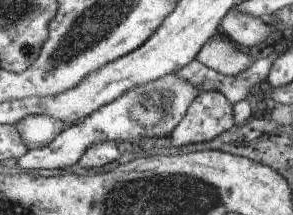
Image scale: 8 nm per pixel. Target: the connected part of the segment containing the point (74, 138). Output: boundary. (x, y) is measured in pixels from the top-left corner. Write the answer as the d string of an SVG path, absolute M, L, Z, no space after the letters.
M171 73L157 79L153 82L147 82L143 86L135 86L121 95L119 99L113 100L112 103L105 104L99 110L92 112L87 118L83 119L77 124L67 127L65 130L61 131L61 134L43 148L36 148L33 150L28 150L21 158L17 159L17 168L21 170L37 170L39 168L69 168L73 164L77 164L81 157L89 150L89 146L93 144L99 144L99 142L135 142L135 140L141 140L141 137L151 138L153 134L155 136L165 136L166 139L169 138L173 129L185 118L187 114L187 108L191 106L191 102L199 96L201 92L187 80L181 80L177 78L175 73Z

